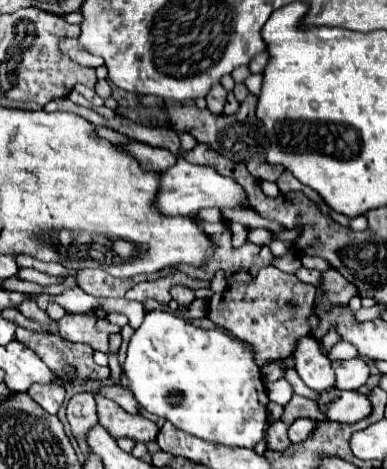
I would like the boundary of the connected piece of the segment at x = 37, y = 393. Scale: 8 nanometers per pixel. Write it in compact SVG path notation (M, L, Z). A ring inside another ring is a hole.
M51 382L51 384L33 384L27 394L49 414L57 414L63 398L65 398L65 386L63 382Z

